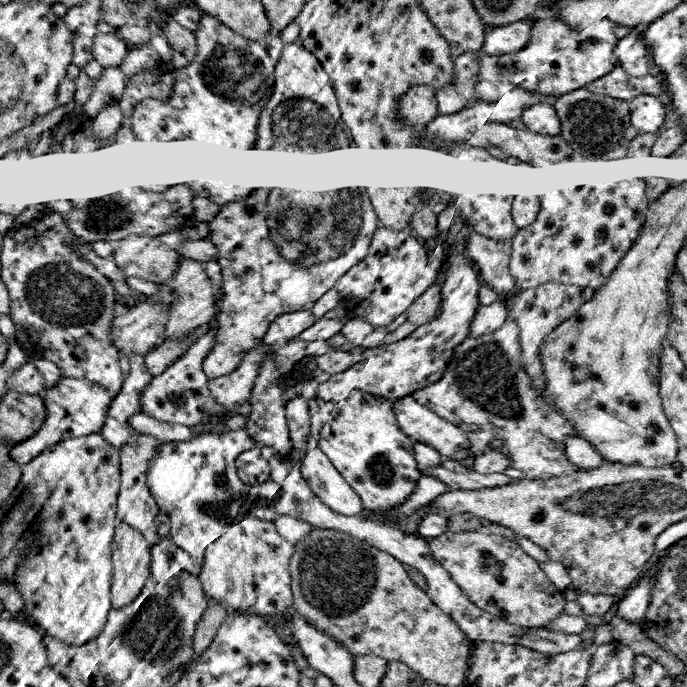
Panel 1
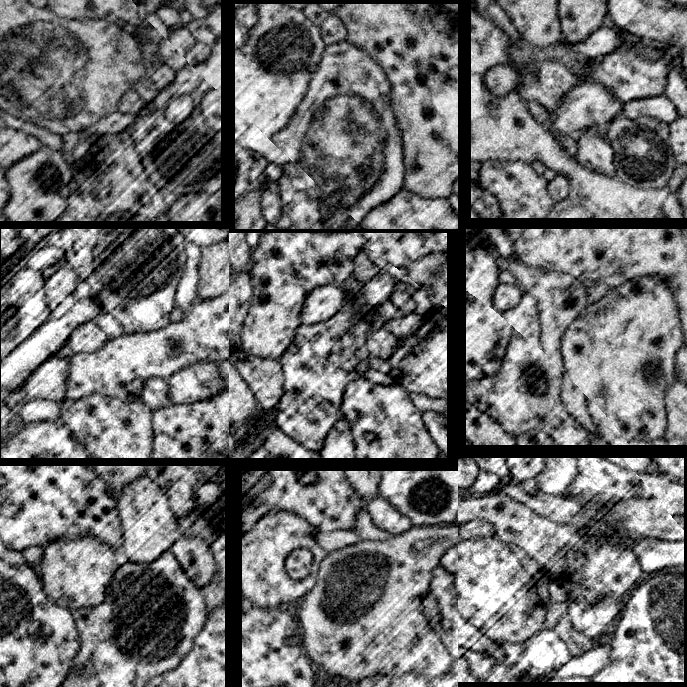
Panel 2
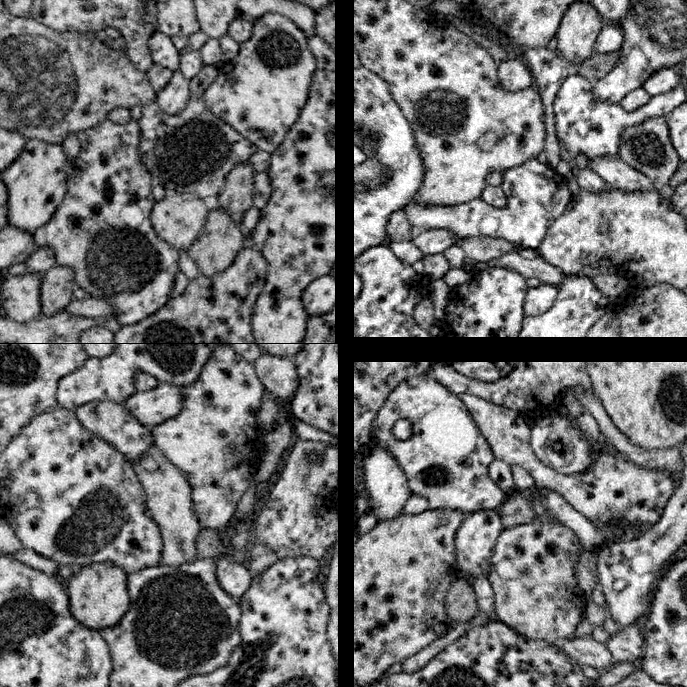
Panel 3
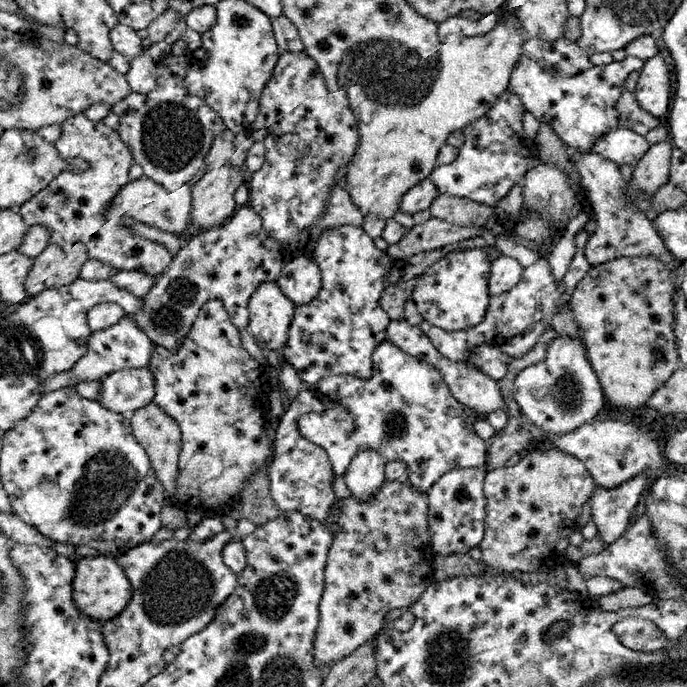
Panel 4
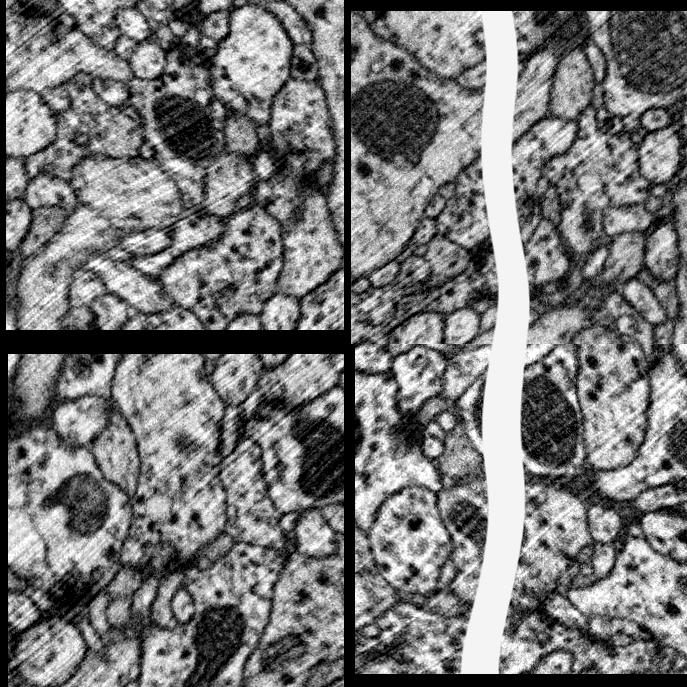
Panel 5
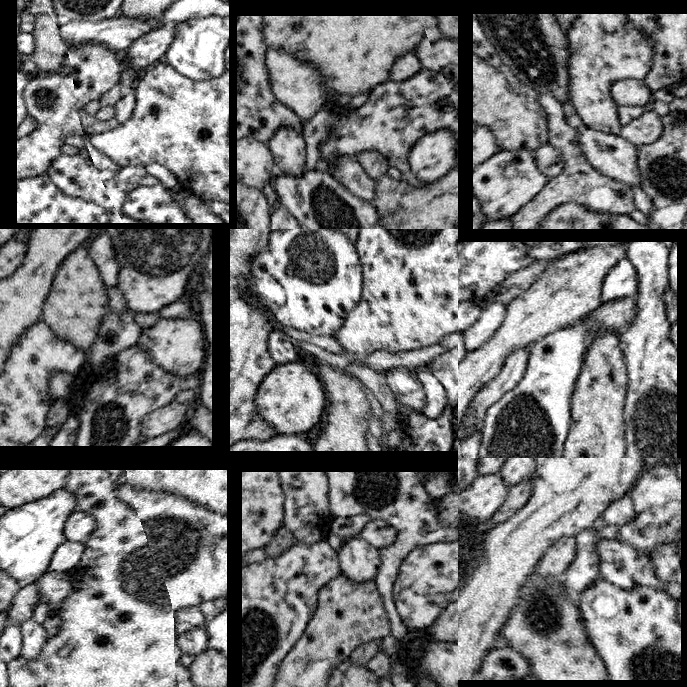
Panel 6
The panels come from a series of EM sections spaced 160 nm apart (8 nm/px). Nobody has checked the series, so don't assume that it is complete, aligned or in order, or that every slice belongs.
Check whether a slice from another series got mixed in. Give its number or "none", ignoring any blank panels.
none

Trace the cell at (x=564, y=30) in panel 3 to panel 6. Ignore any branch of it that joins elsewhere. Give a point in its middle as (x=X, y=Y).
(x=80, y=299)

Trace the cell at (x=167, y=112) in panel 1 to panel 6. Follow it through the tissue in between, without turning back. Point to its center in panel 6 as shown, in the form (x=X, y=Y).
(x=30, y=534)

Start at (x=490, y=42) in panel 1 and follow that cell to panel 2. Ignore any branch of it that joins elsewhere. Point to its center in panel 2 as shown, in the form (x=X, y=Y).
(x=606, y=39)

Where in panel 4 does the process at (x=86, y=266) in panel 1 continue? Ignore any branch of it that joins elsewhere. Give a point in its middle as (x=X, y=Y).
(x=74, y=207)

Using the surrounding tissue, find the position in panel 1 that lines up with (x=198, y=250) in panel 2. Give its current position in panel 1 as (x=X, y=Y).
(x=132, y=289)

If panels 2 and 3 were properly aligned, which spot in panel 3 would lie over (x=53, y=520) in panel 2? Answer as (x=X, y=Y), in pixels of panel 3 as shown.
(x=73, y=523)

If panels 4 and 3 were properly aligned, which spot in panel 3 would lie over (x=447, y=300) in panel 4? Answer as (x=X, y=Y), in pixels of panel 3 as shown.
(x=480, y=325)

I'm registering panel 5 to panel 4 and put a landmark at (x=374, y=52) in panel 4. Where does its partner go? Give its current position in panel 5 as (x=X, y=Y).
(x=390, y=97)

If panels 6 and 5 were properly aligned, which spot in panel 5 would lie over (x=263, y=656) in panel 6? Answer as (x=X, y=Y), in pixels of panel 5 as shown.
(x=223, y=656)

